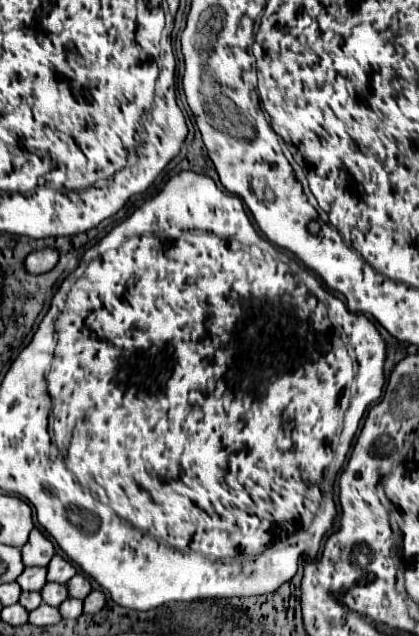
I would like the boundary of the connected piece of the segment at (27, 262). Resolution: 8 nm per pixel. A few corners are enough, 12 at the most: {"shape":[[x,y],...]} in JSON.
{"shape":[[56,249],[34,251],[24,259],[30,275],[48,273],[58,263]]}

